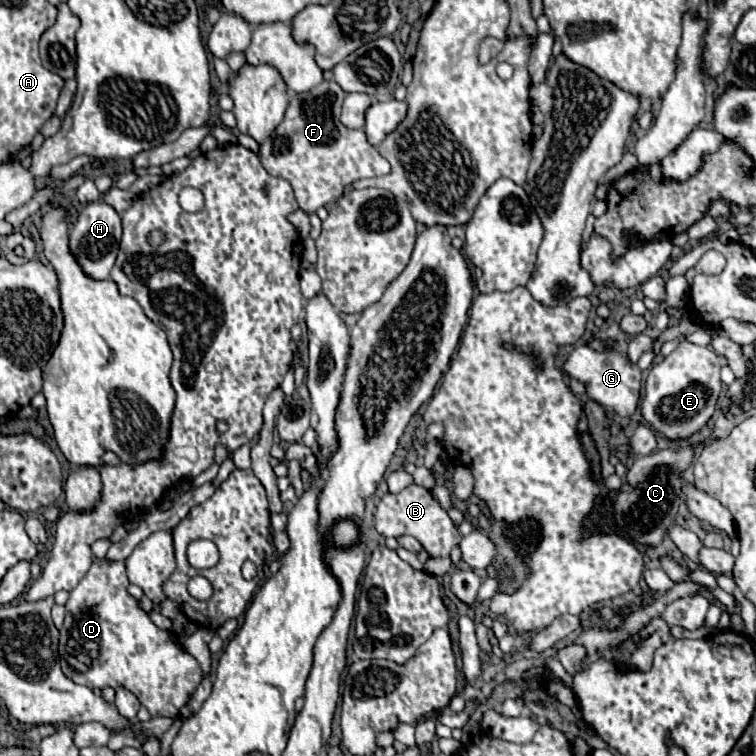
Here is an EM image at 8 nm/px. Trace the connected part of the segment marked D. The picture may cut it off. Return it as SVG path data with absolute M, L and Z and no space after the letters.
M94 558L84 580L70 592L66 618L60 628L60 666L76 684L88 688L126 686L152 716L176 718L202 680L200 664L190 656L176 634L160 630L128 594L124 562Z

